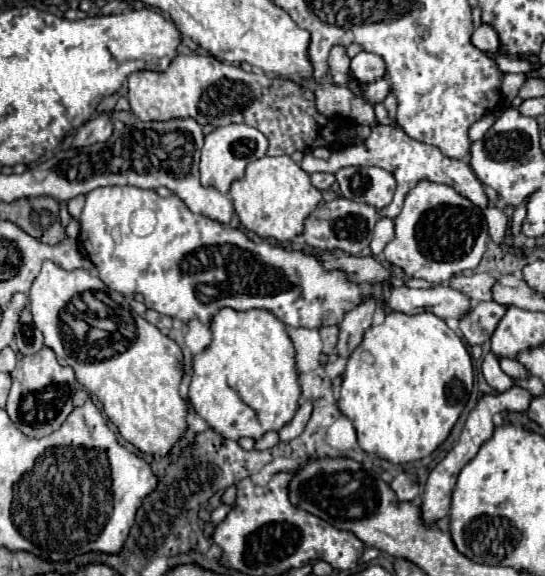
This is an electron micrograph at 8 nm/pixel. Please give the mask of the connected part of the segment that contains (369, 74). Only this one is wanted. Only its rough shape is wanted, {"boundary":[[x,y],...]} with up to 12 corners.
{"boundary":[[359,52],[351,72],[359,82],[385,76],[385,62],[377,54]]}

